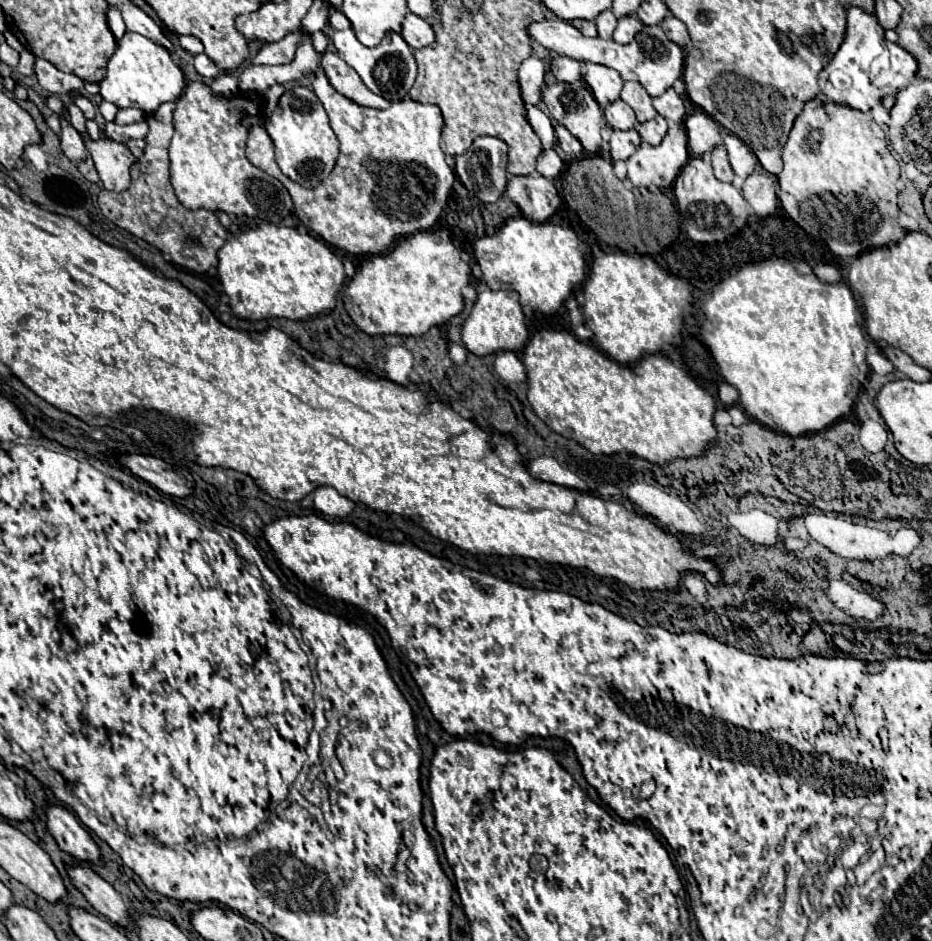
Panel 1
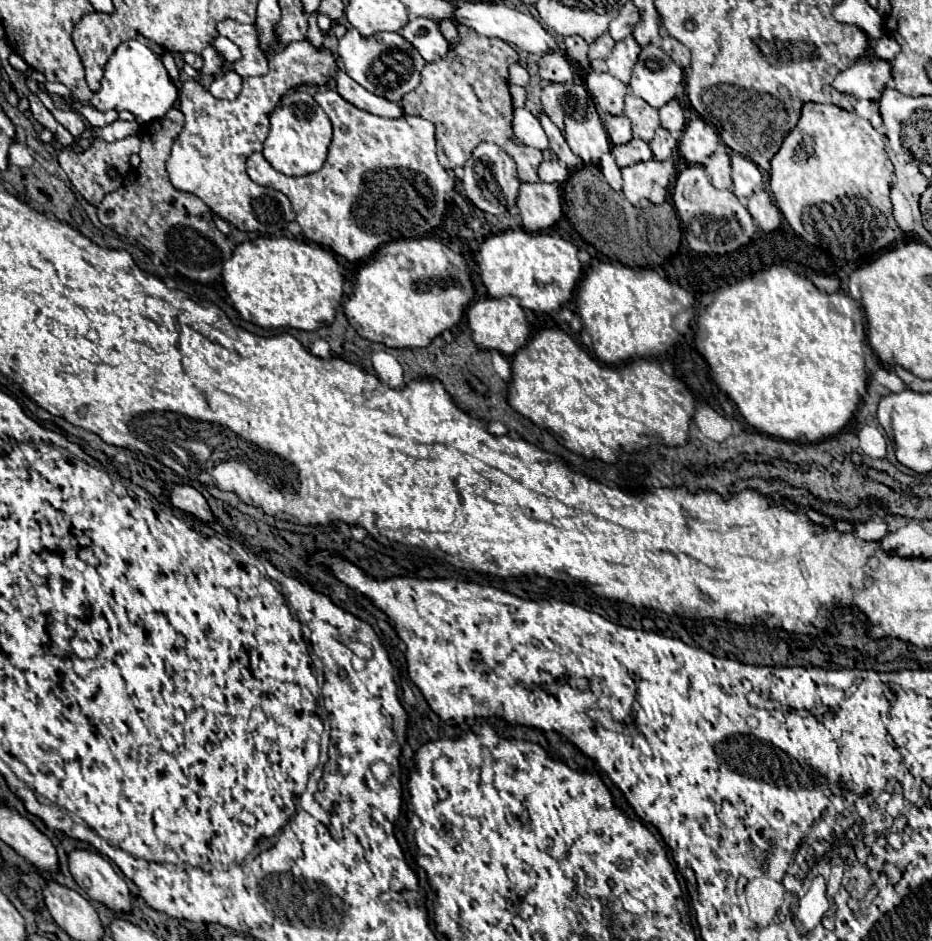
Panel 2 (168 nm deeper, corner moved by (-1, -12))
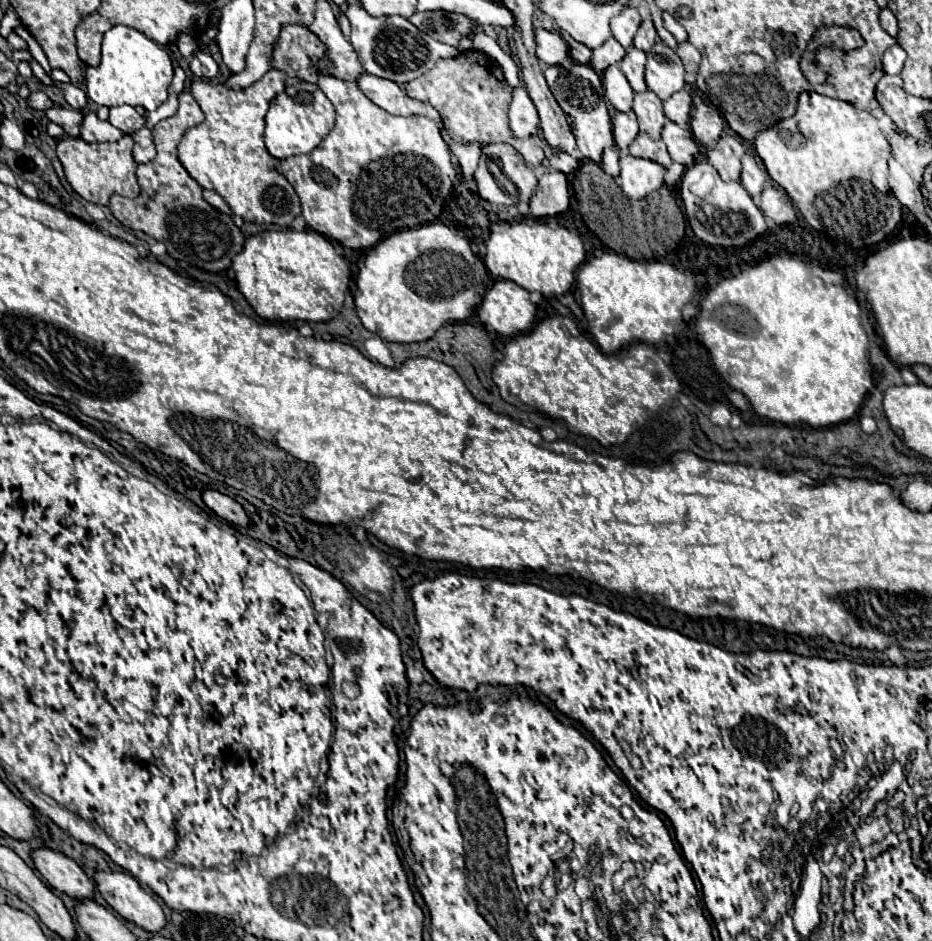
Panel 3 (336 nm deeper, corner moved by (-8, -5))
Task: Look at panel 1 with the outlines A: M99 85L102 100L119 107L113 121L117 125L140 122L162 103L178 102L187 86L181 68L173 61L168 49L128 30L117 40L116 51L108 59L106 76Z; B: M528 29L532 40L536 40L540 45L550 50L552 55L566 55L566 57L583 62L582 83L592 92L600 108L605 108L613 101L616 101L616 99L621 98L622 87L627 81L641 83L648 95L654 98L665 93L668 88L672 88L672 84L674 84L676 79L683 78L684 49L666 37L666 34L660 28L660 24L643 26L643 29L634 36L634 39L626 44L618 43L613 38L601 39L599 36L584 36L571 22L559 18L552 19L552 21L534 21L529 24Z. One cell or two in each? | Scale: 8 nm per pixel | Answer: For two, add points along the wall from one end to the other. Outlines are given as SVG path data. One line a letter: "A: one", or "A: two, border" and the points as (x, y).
A: two, border (119, 108), (137, 107), (147, 115)
B: two, border (583, 62), (597, 62), (610, 66), (625, 81)

